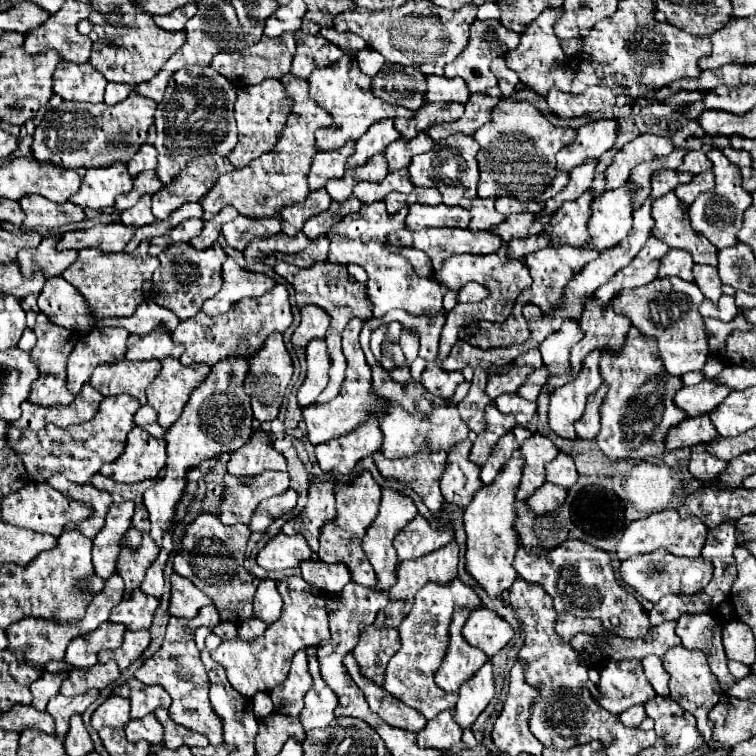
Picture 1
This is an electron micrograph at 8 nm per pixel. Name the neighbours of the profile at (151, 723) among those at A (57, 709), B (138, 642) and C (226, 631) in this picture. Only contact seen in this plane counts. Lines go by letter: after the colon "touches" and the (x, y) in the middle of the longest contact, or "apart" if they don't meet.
A: apart
B: apart
C: apart

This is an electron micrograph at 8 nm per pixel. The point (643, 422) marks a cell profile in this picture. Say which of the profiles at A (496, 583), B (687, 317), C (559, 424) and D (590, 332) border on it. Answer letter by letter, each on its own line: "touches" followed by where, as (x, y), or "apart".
A: apart
B: touches (656, 347)
C: touches (599, 368)
D: touches (621, 347)

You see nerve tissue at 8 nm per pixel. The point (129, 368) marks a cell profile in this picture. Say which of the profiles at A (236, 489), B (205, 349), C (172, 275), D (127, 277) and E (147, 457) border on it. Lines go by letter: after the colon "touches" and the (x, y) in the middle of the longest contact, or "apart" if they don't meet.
A: apart
B: apart
C: apart
D: apart
E: apart

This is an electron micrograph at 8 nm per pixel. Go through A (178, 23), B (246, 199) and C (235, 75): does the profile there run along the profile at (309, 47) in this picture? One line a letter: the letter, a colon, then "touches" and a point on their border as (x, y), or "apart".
A: apart
B: touches (297, 76)
C: touches (294, 53)

